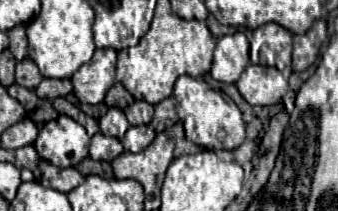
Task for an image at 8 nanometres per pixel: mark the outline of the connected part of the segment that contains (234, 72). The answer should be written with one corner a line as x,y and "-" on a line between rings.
243,32
219,38
211,76
219,82
237,82
245,66
250,63
249,51
249,40

